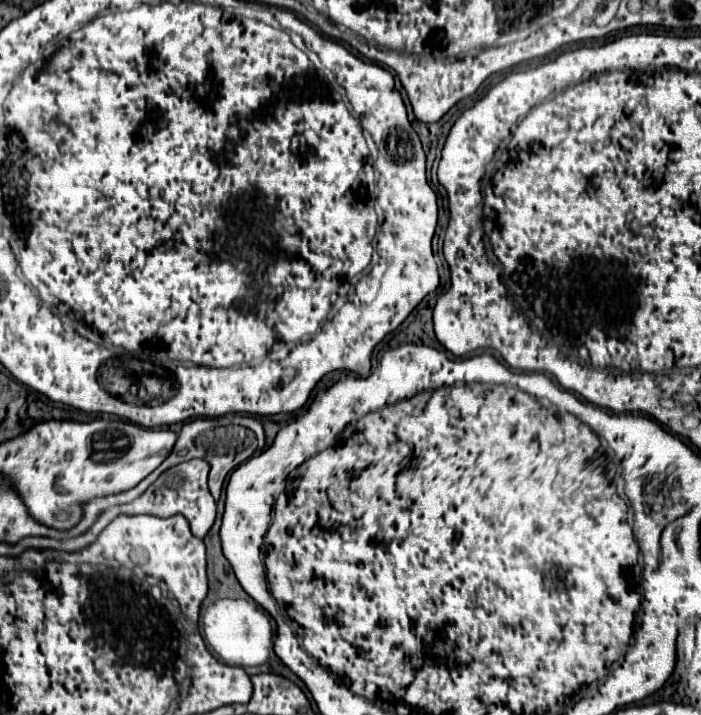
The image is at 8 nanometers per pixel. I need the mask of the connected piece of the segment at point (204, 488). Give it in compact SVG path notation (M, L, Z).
M190 459L190 461L184 461L180 465L174 465L170 469L166 469L138 499L134 499L132 503L126 503L126 505L116 505L116 507L110 507L106 511L102 511L96 519L96 523L84 531L82 535L74 537L74 539L48 539L48 537L26 537L26 539L20 539L18 543L26 547L38 547L38 549L62 549L62 551L72 551L72 549L80 549L80 545L88 545L92 543L100 531L108 525L108 521L112 521L112 517L120 515L120 513L128 513L128 515L136 515L136 513L150 513L150 515L156 515L156 517L170 517L170 515L176 515L176 513L182 513L188 523L190 523L190 529L196 537L204 537L208 533L208 529L212 527L214 519L216 519L216 503L214 503L214 497L210 495L208 491L208 471L210 471L210 465L204 461L204 459Z

